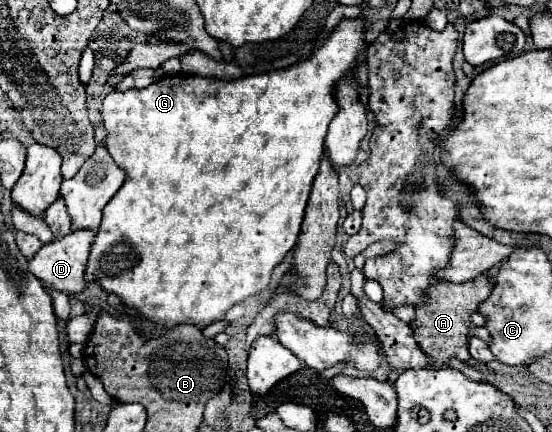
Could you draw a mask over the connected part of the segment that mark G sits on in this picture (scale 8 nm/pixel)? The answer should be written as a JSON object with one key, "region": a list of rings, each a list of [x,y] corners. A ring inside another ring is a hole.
{"region":[[[344,18],[334,26],[334,30],[328,34],[328,38],[322,42],[320,48],[316,48],[308,58],[304,58],[300,64],[294,64],[284,70],[272,70],[266,74],[252,74],[238,80],[216,80],[216,78],[204,78],[204,76],[164,76],[162,80],[154,82],[152,86],[144,90],[126,90],[126,92],[110,92],[104,98],[102,116],[108,130],[106,148],[114,162],[126,172],[124,184],[114,194],[114,198],[108,202],[104,210],[102,224],[98,228],[96,240],[92,244],[90,260],[86,266],[88,274],[94,274],[96,282],[108,290],[120,296],[120,300],[126,306],[136,308],[144,318],[148,318],[152,324],[164,324],[164,326],[176,326],[176,324],[196,324],[196,326],[208,326],[216,320],[220,320],[226,310],[244,298],[252,294],[260,294],[268,288],[272,270],[284,260],[284,256],[296,246],[300,224],[304,218],[304,208],[308,202],[308,194],[312,188],[312,180],[318,174],[320,158],[324,154],[324,140],[328,132],[328,124],[338,112],[336,104],[336,84],[338,80],[354,74],[358,66],[362,64],[362,54],[366,54],[366,18]]]}

